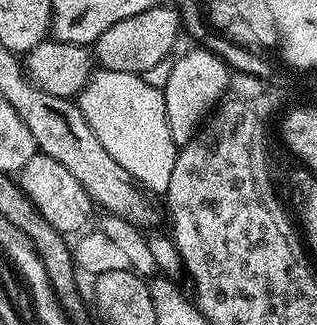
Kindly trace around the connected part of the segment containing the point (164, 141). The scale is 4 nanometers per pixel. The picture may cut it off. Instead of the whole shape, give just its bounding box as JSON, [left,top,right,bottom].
[77,69,179,192]

